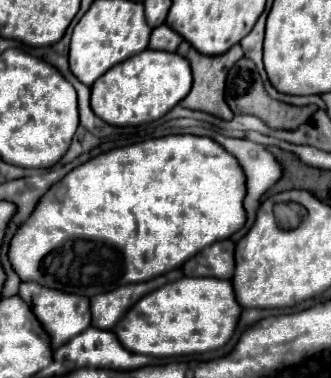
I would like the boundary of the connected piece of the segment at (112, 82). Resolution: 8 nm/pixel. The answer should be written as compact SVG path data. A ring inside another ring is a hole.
M146 48L144 52L116 64L116 68L110 68L100 80L96 80L92 86L92 110L108 124L138 126L164 116L190 92L190 86L192 70L186 58L174 52Z

